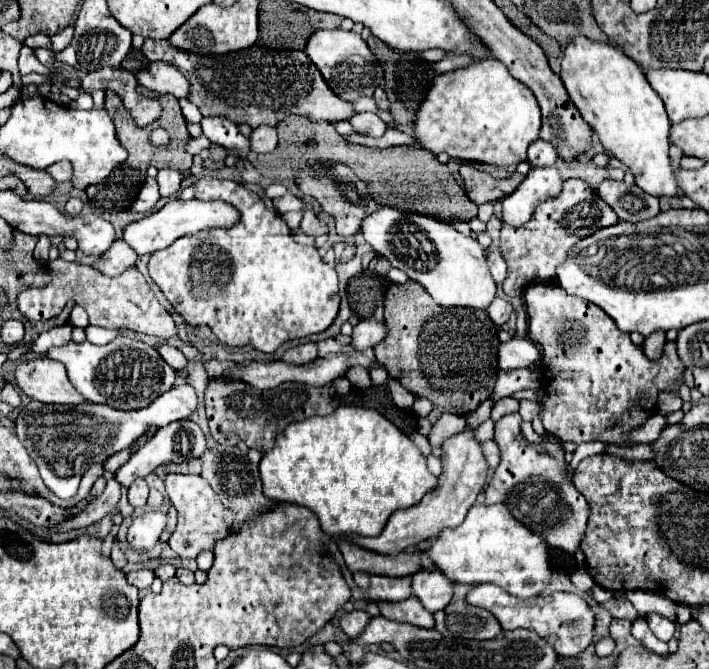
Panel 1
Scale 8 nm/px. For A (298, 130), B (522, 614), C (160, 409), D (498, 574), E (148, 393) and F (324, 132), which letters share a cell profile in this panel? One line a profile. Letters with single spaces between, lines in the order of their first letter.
A F
B
C
D
E

